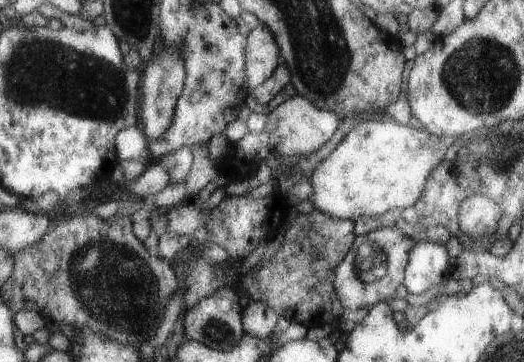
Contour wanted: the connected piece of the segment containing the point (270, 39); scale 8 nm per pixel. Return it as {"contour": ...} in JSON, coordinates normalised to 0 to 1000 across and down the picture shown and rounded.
{"contour":[[[500,66],[473,97],[469,155],[469,235],[479,251],[513,218],[540,171],[525,94],[519,80]]]}

